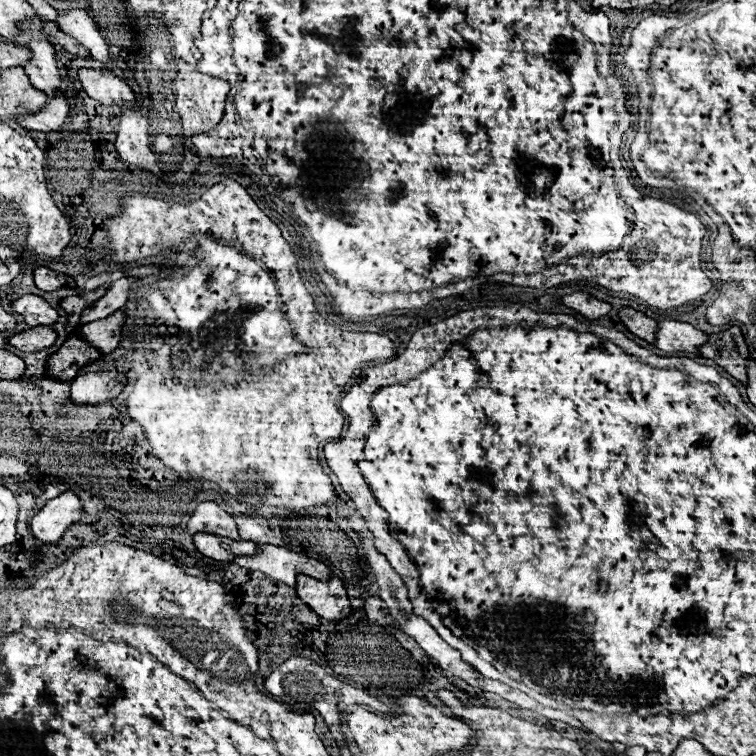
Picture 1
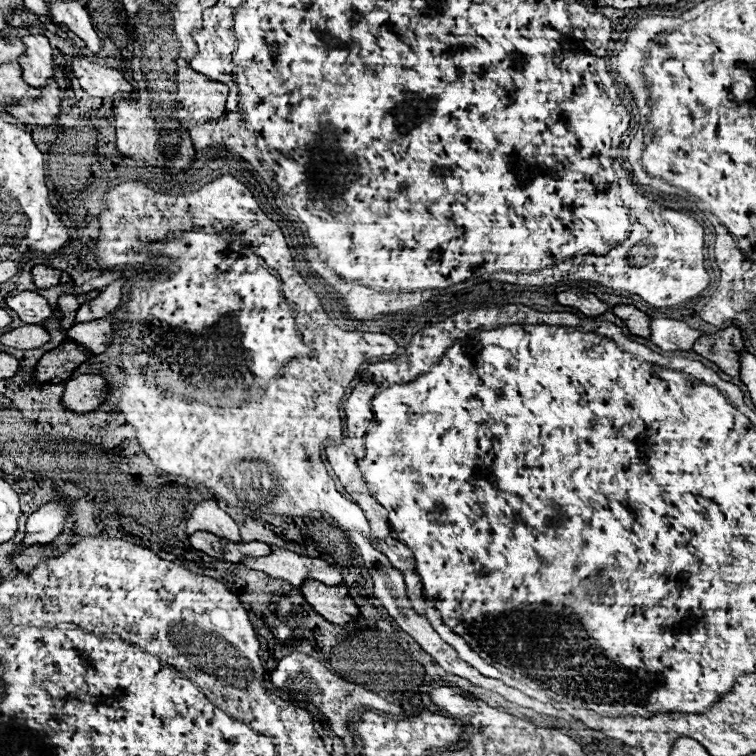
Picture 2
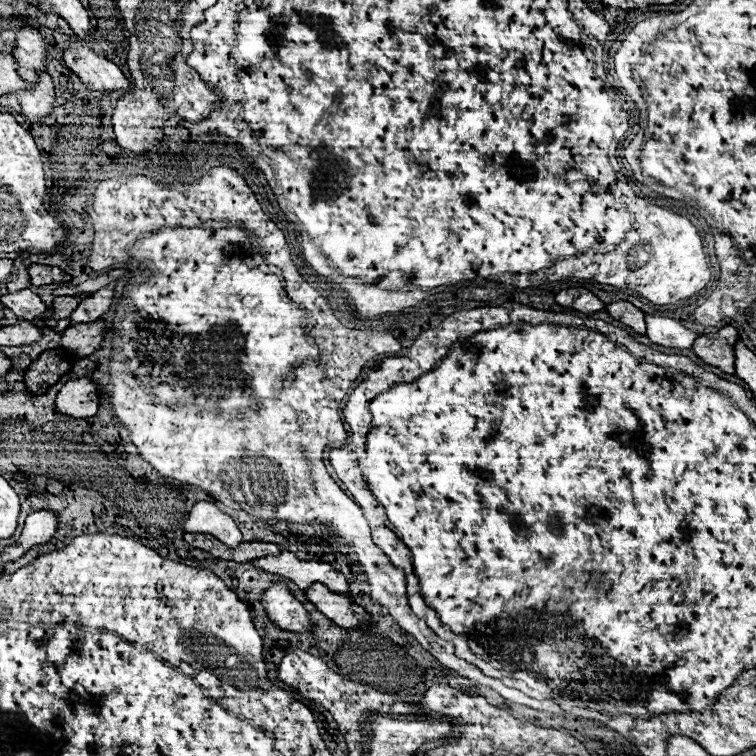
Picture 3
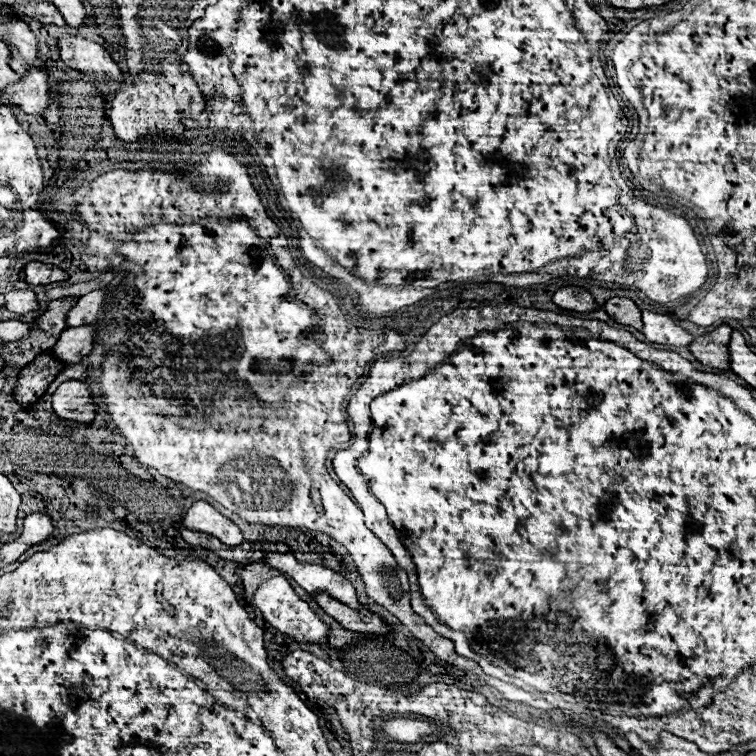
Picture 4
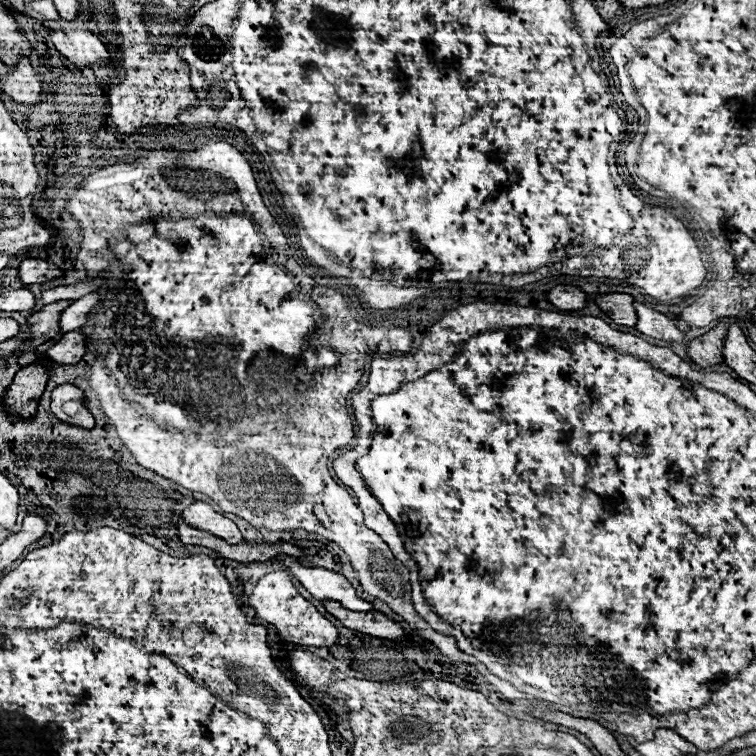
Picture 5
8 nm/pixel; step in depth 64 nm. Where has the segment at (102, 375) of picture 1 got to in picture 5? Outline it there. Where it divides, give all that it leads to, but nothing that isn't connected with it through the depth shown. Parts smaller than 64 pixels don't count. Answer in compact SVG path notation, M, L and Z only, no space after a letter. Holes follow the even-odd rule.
M62 384L52 390L52 412L58 420L64 420L70 426L94 428L94 416L88 412L84 404L84 394L74 384Z

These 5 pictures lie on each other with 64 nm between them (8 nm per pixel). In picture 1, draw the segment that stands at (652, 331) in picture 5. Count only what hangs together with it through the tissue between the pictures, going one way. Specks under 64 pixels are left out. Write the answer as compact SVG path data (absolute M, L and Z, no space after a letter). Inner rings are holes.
M660 320L654 344L664 352L696 352L704 344L706 332L678 320Z

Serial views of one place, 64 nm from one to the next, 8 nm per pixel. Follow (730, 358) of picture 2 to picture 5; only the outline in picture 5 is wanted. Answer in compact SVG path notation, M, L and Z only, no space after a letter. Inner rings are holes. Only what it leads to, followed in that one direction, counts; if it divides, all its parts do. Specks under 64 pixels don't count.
M716 324L710 332L702 334L700 338L694 338L688 342L688 358L706 368L706 366L716 366L722 364L722 346L724 346L724 336L726 336L726 324Z

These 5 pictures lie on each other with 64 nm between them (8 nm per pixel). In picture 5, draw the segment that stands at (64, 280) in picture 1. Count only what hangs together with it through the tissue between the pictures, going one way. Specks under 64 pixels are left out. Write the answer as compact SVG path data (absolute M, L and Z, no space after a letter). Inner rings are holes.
M26 258L20 266L18 266L18 276L24 284L42 284L48 282L52 278L64 276L64 272L44 260L36 260L36 258Z

